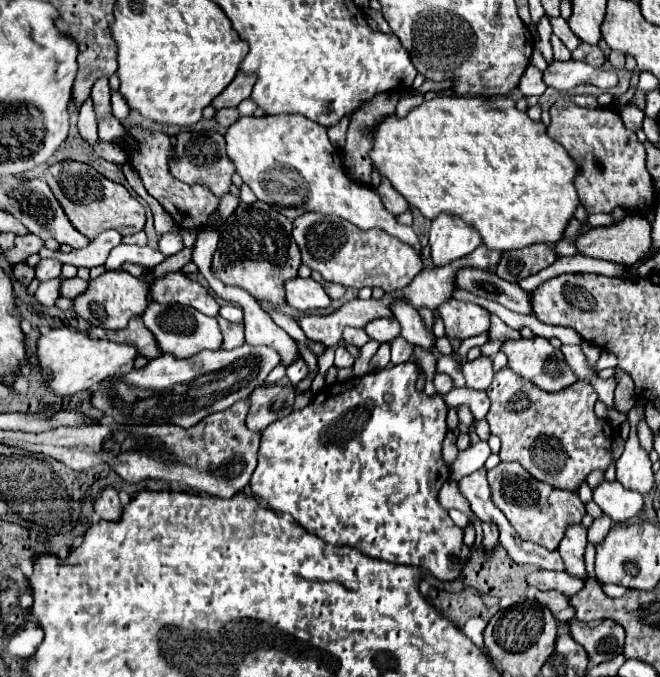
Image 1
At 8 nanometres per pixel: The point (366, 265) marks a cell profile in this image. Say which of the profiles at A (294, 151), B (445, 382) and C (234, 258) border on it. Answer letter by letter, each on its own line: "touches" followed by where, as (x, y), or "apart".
A: touches (367, 229)
B: apart
C: touches (295, 242)

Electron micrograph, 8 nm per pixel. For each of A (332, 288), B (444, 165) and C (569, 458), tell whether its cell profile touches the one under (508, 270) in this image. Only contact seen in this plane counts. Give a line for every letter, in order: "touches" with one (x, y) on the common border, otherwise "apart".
A: apart
B: touches (528, 245)
C: apart

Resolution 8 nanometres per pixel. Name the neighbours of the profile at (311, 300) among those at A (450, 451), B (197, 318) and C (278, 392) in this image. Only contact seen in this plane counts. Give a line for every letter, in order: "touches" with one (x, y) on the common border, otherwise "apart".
A: apart
B: apart
C: apart

